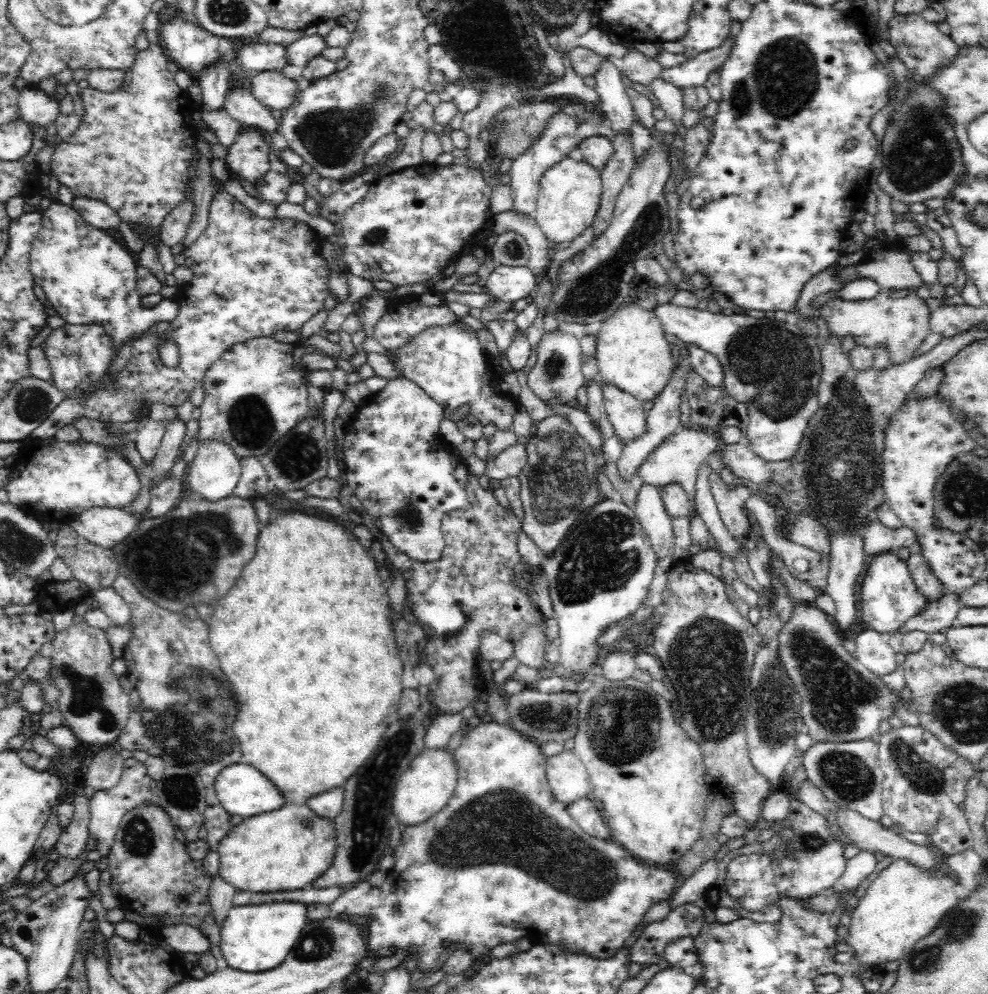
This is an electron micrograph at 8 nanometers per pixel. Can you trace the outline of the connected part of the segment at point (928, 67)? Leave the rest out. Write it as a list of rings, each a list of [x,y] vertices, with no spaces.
[[[894,14],[888,25],[888,42],[896,49],[897,57],[905,64],[909,74],[916,78],[932,78],[936,72],[950,66],[959,48],[950,36],[940,32],[936,23],[926,21],[918,14]]]

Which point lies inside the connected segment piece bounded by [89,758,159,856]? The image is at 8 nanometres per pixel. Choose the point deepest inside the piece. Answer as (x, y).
(107, 808)

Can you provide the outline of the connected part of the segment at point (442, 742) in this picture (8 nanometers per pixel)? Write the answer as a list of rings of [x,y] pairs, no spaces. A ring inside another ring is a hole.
[[[435,713],[425,734],[425,748],[432,750],[446,749],[454,732],[463,726],[462,714]]]

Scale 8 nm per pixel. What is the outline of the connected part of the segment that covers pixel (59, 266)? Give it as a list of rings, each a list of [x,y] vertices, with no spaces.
[[[53,199],[47,210],[43,210],[42,229],[37,234],[29,255],[29,270],[34,283],[42,287],[48,299],[47,304],[56,310],[58,316],[73,325],[94,324],[104,327],[104,331],[113,337],[117,354],[119,347],[130,340],[136,342],[144,331],[152,326],[166,325],[177,317],[178,307],[172,298],[162,299],[156,306],[146,308],[141,304],[141,296],[136,292],[137,259],[129,254],[128,248],[122,248],[112,236],[101,229],[86,223],[75,209]]]

